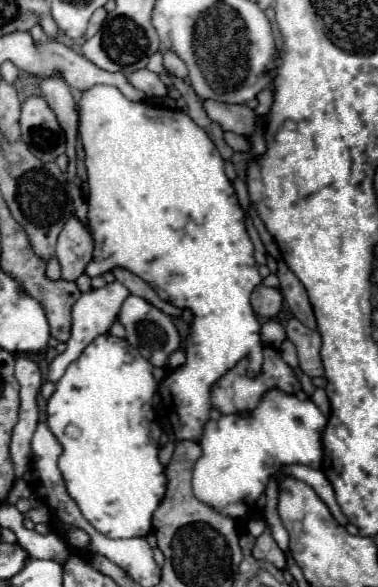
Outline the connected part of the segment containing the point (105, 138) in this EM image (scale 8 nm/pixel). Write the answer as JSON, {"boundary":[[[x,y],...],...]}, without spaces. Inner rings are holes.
{"boundary":[[[97,85],[97,87],[91,87],[87,91],[81,91],[79,99],[77,99],[77,113],[79,113],[79,137],[81,137],[83,149],[85,149],[85,167],[87,167],[87,183],[89,183],[89,225],[91,225],[91,233],[95,239],[95,253],[93,253],[93,259],[87,265],[85,273],[89,277],[97,277],[97,275],[103,275],[105,271],[111,271],[113,267],[125,267],[125,269],[133,271],[135,275],[139,275],[141,279],[145,279],[155,291],[173,289],[173,293],[157,293],[157,295],[161,299],[173,303],[179,309],[189,309],[199,319],[199,327],[191,327],[187,341],[185,341],[185,355],[187,355],[185,363],[181,367],[177,367],[175,371],[171,371],[163,379],[163,383],[159,385],[159,393],[161,393],[165,407],[169,409],[169,419],[171,419],[171,425],[173,425],[177,439],[197,439],[199,441],[203,425],[207,423],[209,409],[211,409],[209,387],[241,359],[249,361],[249,367],[247,367],[249,377],[257,377],[261,373],[261,365],[263,365],[263,345],[261,345],[261,337],[259,337],[261,325],[259,325],[259,321],[251,309],[251,303],[249,303],[251,291],[261,283],[261,275],[257,271],[257,263],[253,257],[253,243],[251,243],[247,227],[245,227],[245,211],[239,205],[237,193],[225,175],[223,159],[221,159],[217,147],[207,137],[207,133],[199,125],[193,123],[193,119],[187,113],[183,113],[179,109],[151,107],[151,105],[141,103],[141,101],[129,101],[113,85]]]}

